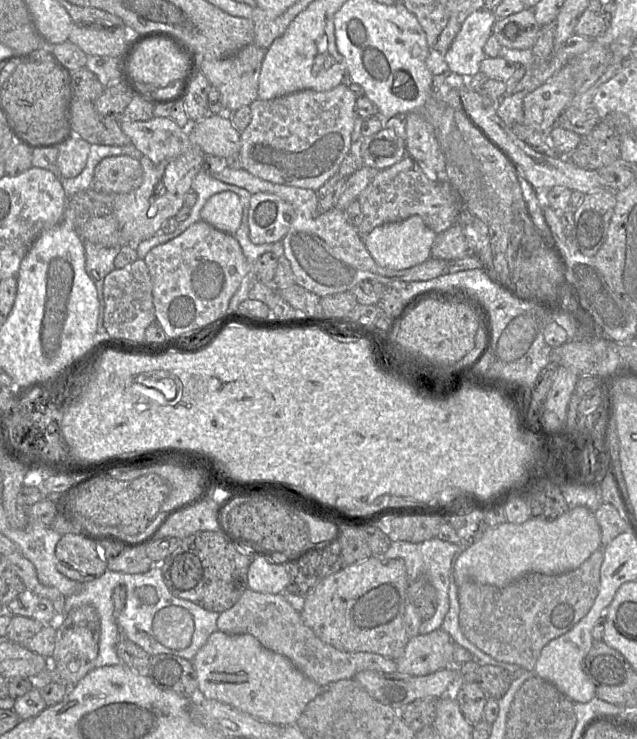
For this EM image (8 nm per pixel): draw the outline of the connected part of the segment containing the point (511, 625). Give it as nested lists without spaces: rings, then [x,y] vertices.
[[[603,549],[591,554],[578,568],[558,575],[528,573],[504,587],[468,581],[458,587],[459,625],[464,636],[492,658],[534,671],[543,647],[570,631],[591,609],[598,595]]]

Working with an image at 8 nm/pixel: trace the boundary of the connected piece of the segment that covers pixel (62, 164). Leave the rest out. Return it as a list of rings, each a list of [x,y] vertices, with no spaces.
[[[74,136],[58,147],[57,165],[59,177],[74,178],[84,169],[91,144],[81,137]]]

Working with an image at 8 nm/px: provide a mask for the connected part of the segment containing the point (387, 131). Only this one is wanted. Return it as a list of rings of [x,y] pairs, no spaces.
[[[383,127],[379,132],[361,139],[361,156],[364,165],[378,170],[389,168],[406,156],[405,140],[392,128]]]

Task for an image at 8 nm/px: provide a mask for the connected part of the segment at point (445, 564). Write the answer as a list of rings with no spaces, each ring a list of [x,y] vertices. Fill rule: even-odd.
[[[437,537],[420,543],[395,541],[391,542],[387,552],[383,556],[377,556],[386,559],[403,559],[407,570],[408,584],[409,581],[413,581],[417,577],[425,577],[427,582],[431,583],[435,587],[438,600],[437,610],[431,619],[422,622],[419,627],[419,634],[425,635],[441,628],[444,618],[449,611],[448,590],[452,559],[460,549],[463,552],[469,545],[471,544],[456,545],[442,541]]]

